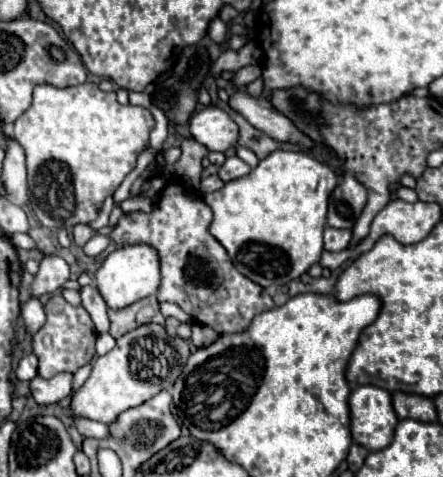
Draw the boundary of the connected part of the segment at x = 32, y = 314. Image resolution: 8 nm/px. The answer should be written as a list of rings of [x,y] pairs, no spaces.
[[[32,297],[28,303],[22,305],[22,319],[24,319],[26,331],[28,331],[30,335],[34,335],[34,333],[42,327],[42,323],[46,321],[44,307],[42,307],[42,303],[40,303],[36,297]]]

